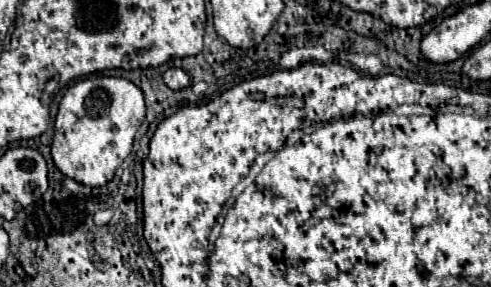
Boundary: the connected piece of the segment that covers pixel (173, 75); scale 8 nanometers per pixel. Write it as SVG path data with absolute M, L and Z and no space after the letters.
M172 67L172 69L168 69L168 71L164 73L164 83L166 83L170 89L184 89L184 87L190 85L190 79L188 79L188 75L186 75L182 69Z

